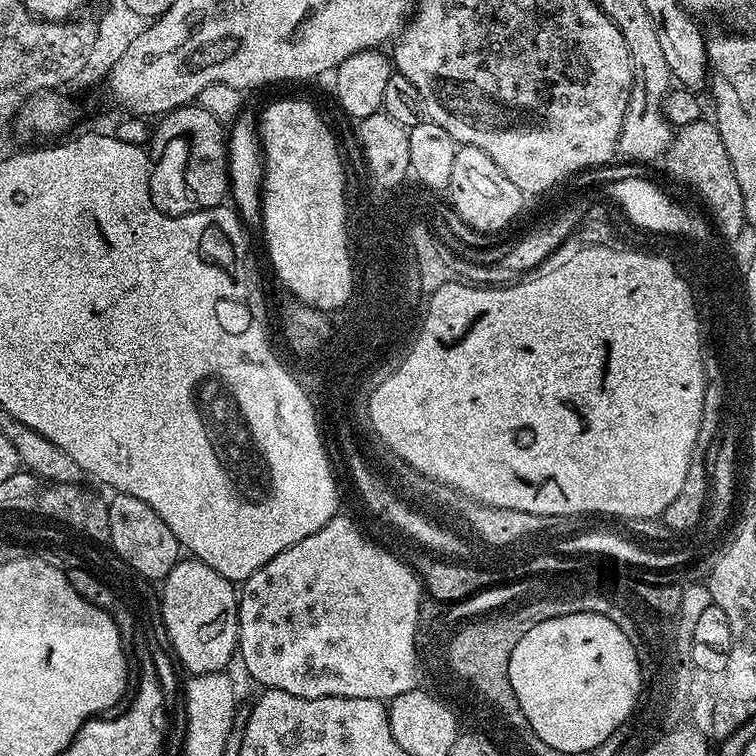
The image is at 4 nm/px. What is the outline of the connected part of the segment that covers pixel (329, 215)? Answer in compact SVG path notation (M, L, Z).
M276 100L268 104L258 116L259 138L262 141L264 179L262 185L262 219L264 218L264 240L268 243L268 256L272 259L272 270L275 275L283 276L300 296L305 300L311 300L318 305L338 305L348 296L348 260L344 250L344 228L340 228L340 220L343 220L344 211L341 211L341 175L340 164L337 164L336 150L332 145L332 137L325 132L326 125L317 119L315 109L317 105L304 100Z

